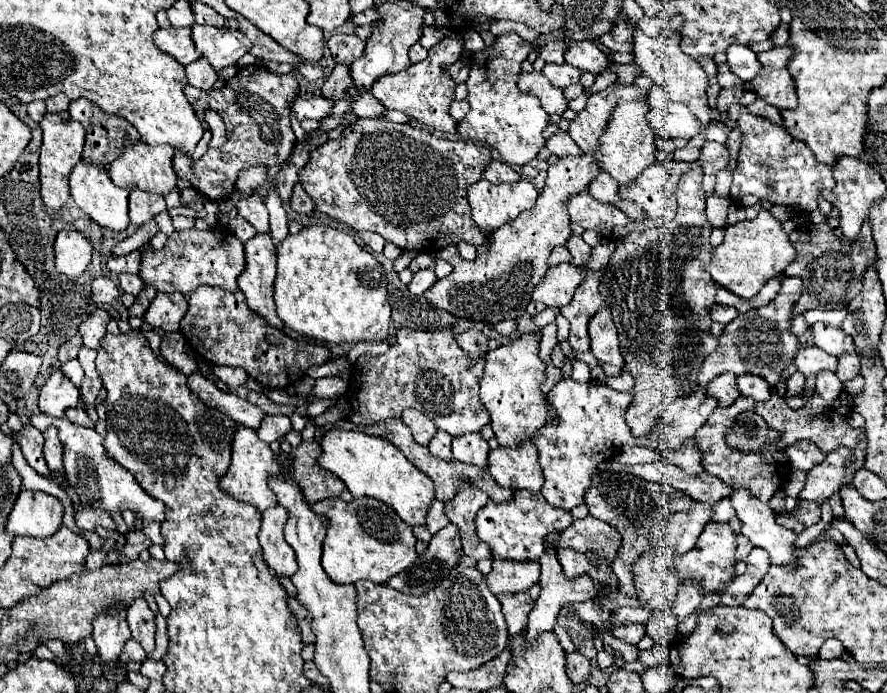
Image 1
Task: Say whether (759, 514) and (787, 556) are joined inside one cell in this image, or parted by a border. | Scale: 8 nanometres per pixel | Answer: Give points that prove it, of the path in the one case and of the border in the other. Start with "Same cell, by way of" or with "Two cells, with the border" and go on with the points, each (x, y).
Same cell, by way of (777, 535)

